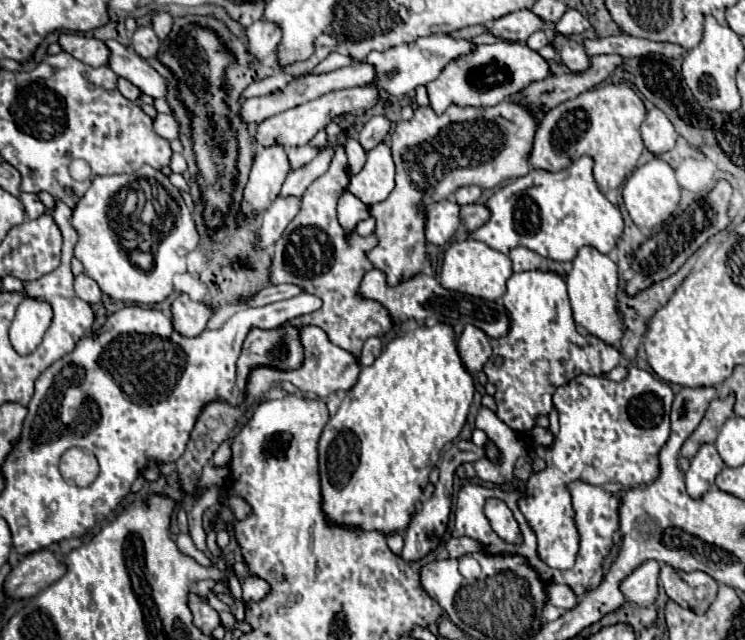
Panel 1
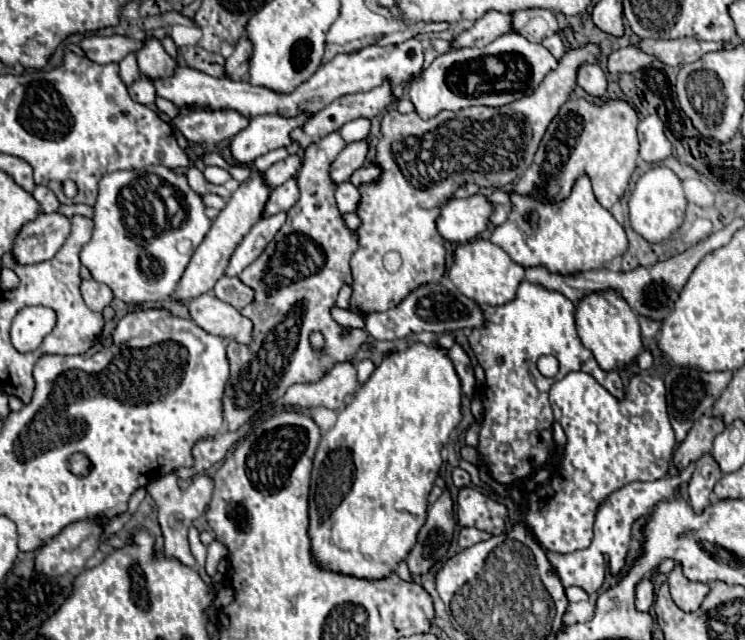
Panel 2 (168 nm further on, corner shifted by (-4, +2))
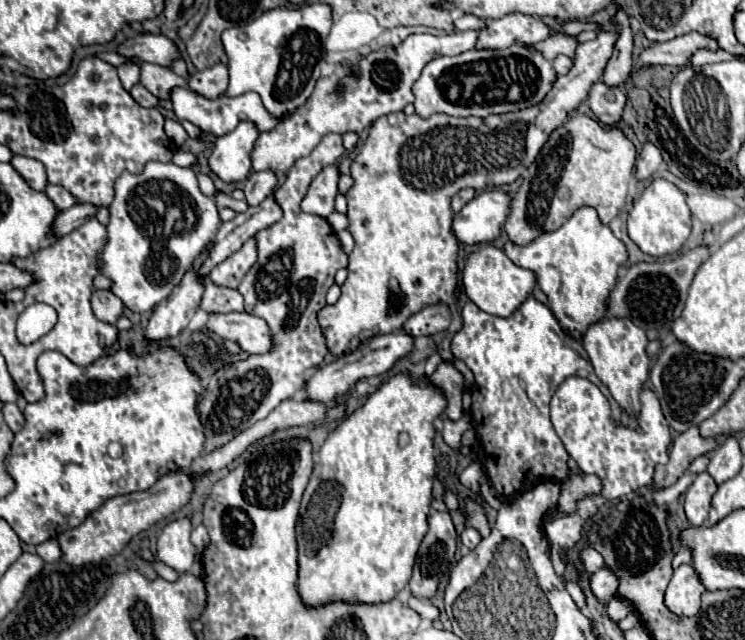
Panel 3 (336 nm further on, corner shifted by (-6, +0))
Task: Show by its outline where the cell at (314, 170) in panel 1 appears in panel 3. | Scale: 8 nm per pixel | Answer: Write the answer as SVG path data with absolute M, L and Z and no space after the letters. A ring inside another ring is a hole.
M267 197L257 207L249 207L247 211L237 213L233 221L227 221L221 225L217 237L213 239L211 255L209 255L207 263L203 263L199 273L207 275L215 265L219 265L231 253L235 253L249 237L271 227L281 217L283 217L283 209L275 201L275 197Z

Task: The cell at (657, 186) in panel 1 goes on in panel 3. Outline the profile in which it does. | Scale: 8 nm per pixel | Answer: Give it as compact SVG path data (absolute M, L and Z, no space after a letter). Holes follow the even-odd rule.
M653 179L629 211L627 233L647 255L663 257L677 253L691 233L691 211L685 203L685 193L667 179Z

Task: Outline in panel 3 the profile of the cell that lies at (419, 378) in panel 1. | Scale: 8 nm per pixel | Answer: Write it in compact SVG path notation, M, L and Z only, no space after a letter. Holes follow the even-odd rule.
M397 373L329 433L303 493L297 523L299 595L307 605L317 607L327 601L383 603L409 583L417 549L427 533L435 479L433 421L445 409L447 397L443 389L429 383L427 377L413 379L409 373Z

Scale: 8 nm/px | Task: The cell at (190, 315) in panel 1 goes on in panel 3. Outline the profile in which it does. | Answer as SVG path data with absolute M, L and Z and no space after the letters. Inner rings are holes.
M209 313L207 329L225 341L237 343L247 353L265 353L271 347L267 323L249 313Z

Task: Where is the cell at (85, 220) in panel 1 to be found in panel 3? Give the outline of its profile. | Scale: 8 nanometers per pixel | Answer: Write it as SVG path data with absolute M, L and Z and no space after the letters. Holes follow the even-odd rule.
M147 163L139 175L123 171L115 181L115 199L109 205L107 243L97 257L99 271L113 281L111 291L127 309L151 311L181 283L187 267L211 243L219 227L217 207L201 193L193 169L175 163ZM173 201L175 217L171 221L165 215Z

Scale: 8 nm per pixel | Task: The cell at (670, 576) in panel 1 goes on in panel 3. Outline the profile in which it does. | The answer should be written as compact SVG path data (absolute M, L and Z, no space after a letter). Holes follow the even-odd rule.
M683 565L673 571L671 583L665 591L665 605L675 615L697 615L703 591L705 587L699 583L695 569L691 565Z

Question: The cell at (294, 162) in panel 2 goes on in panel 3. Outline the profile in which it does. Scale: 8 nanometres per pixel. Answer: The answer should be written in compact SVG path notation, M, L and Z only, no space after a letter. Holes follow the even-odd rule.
M253 171L247 177L247 185L245 185L245 199L249 205L259 205L265 197L273 195L273 191L277 189L277 175L273 171Z

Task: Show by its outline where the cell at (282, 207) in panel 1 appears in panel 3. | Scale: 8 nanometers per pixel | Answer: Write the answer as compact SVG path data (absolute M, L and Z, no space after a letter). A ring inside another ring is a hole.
M251 237L239 251L235 251L235 255L231 255L231 259L219 263L219 267L215 267L209 273L209 279L213 279L215 285L237 289L237 285L241 283L245 273L255 265L255 261L257 261L257 239Z

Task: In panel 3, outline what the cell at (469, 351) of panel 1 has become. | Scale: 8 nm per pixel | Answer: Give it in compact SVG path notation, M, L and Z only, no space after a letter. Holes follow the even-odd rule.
M441 361L437 371L429 377L431 383L435 383L437 387L441 387L447 395L447 409L445 409L445 417L457 421L463 415L463 375L459 369L453 367L453 363Z

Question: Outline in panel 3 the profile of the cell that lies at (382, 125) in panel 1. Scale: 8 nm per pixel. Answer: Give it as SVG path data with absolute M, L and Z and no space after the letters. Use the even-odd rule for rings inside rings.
M327 165L311 183L301 207L307 213L329 217L333 209L333 201L337 195L337 181L339 181L339 167Z

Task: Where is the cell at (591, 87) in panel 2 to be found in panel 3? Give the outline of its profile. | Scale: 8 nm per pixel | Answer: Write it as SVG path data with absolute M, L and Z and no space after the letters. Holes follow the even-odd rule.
M597 81L589 91L589 107L599 117L601 123L615 125L621 119L625 95L619 87L609 87L603 81Z

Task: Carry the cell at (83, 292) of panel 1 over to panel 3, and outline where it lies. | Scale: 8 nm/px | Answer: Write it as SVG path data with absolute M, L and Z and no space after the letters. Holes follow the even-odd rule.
M95 289L93 297L91 297L91 307L93 307L93 313L97 319L101 319L105 323L115 323L123 311L123 301L117 295L113 295L111 291Z

